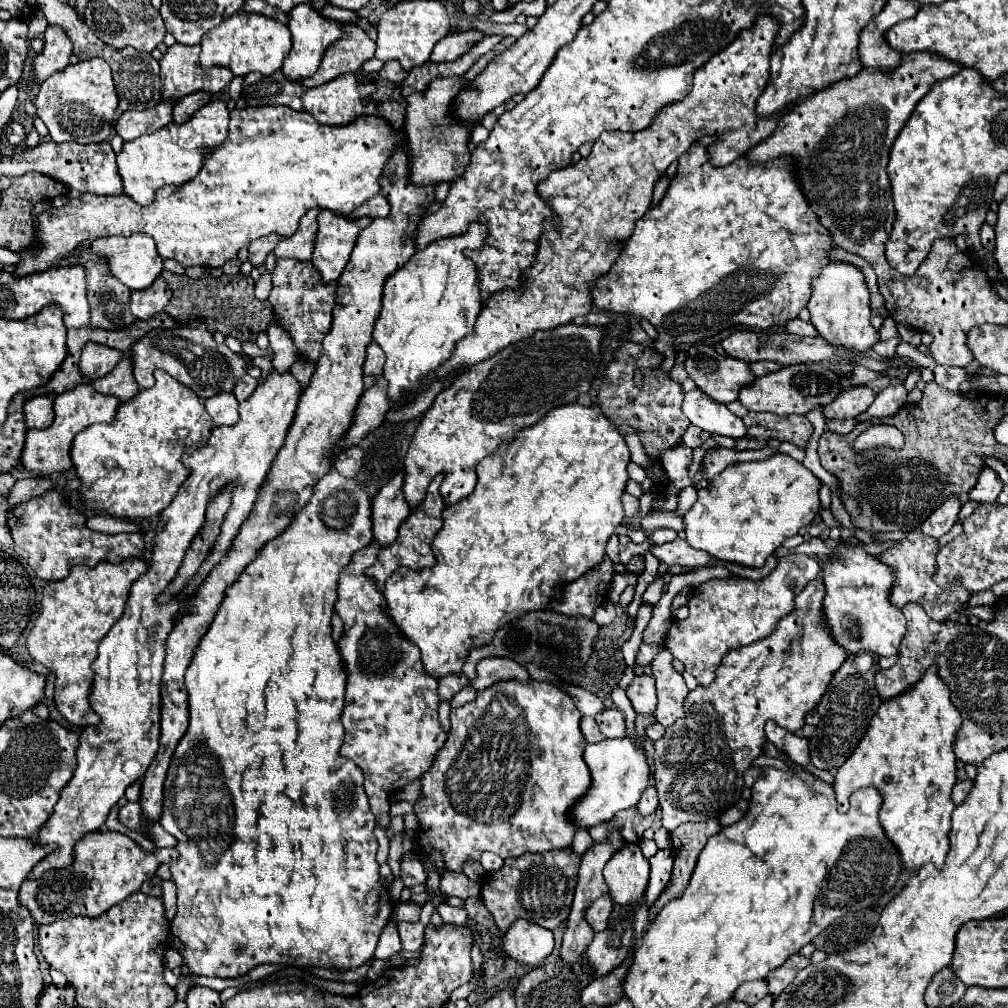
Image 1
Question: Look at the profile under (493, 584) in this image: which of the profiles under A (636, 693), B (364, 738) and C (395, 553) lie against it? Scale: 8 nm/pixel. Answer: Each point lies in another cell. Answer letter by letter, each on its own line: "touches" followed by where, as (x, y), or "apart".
A: apart
B: touches (407, 638)
C: touches (431, 551)

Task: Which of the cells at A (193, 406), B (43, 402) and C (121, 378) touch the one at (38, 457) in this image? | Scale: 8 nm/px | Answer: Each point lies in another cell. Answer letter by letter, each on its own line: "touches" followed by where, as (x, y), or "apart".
A: touches (88, 427)
B: touches (53, 418)
C: touches (104, 394)

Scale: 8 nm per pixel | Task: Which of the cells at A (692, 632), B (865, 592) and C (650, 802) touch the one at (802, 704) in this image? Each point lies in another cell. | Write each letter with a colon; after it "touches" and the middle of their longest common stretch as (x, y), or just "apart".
A: touches (762, 637)
B: touches (826, 619)
C: touches (656, 791)

